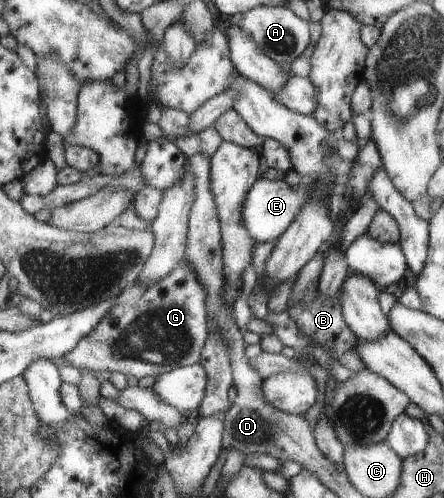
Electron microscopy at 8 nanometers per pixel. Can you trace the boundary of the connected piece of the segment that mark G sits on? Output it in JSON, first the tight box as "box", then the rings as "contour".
{"box":[60,260,209,380],"contour":[[[184,260],[157,285],[130,285],[119,295],[116,306],[100,326],[85,336],[60,362],[78,370],[119,372],[138,380],[151,375],[156,378],[201,363],[209,336],[207,298],[194,267]]]}

